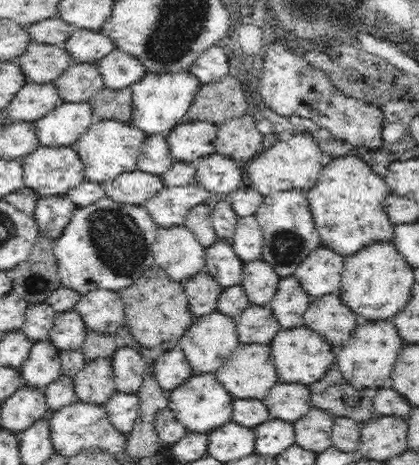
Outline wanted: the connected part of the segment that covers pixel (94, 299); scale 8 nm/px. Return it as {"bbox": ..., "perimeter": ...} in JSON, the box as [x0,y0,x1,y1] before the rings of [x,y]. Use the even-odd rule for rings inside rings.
{"bbox":[73,291,125,337],"perimeter":[[[90,291],[80,297],[73,308],[84,323],[87,332],[114,337],[125,324],[124,304],[118,291]]]}

